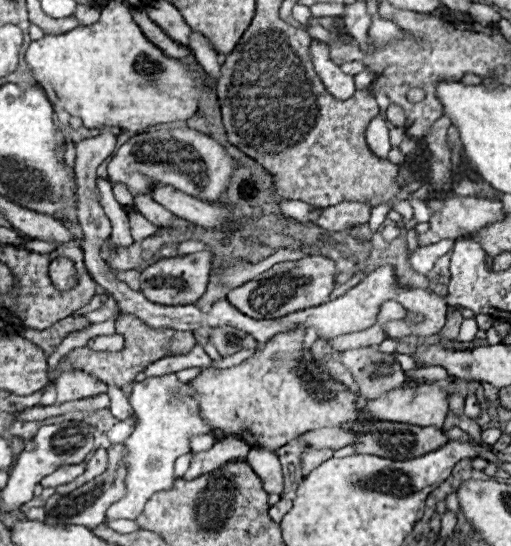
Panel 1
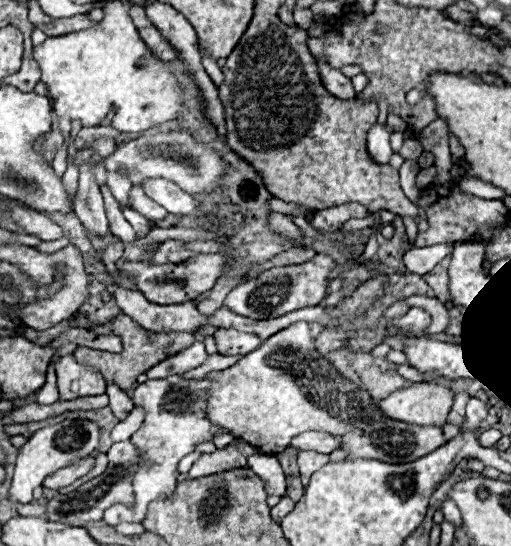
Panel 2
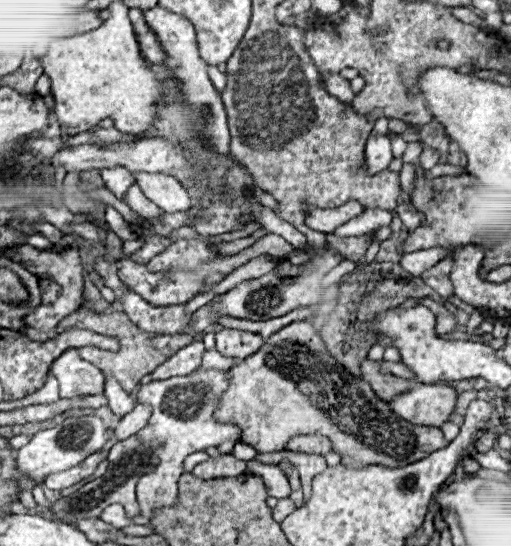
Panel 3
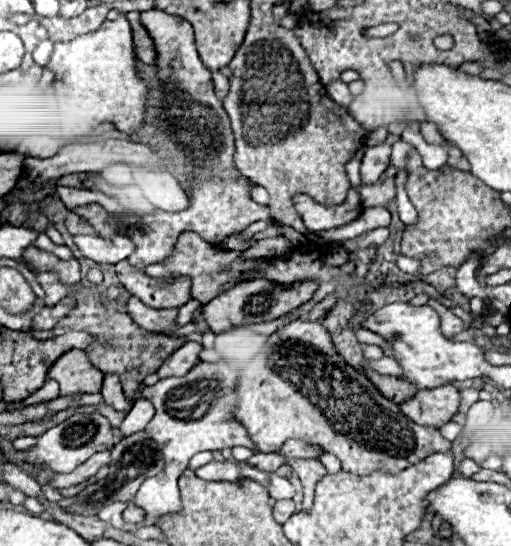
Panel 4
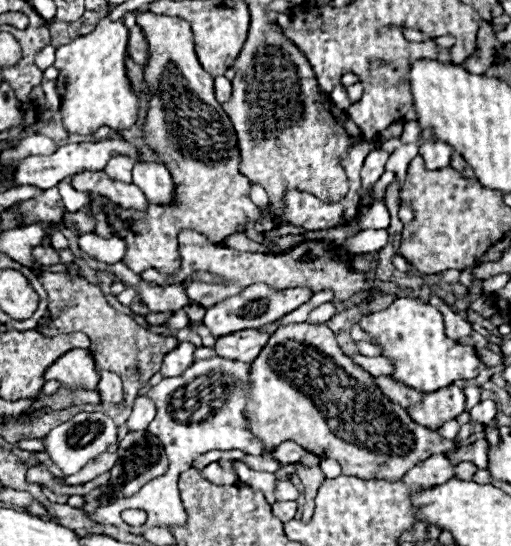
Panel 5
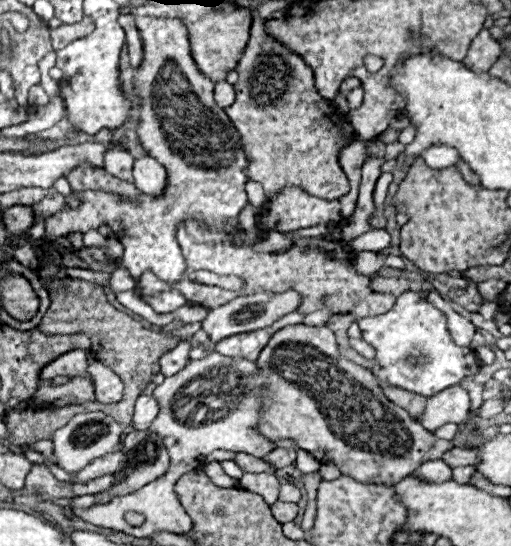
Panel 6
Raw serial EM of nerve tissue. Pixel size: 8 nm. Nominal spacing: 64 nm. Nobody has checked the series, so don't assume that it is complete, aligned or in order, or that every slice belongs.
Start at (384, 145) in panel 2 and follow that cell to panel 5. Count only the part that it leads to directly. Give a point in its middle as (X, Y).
(375, 165)

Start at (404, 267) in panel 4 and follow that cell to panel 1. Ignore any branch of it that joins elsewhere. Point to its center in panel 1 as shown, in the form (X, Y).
(422, 260)

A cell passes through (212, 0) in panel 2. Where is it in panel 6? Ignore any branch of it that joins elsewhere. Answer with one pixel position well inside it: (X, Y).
(219, 30)

